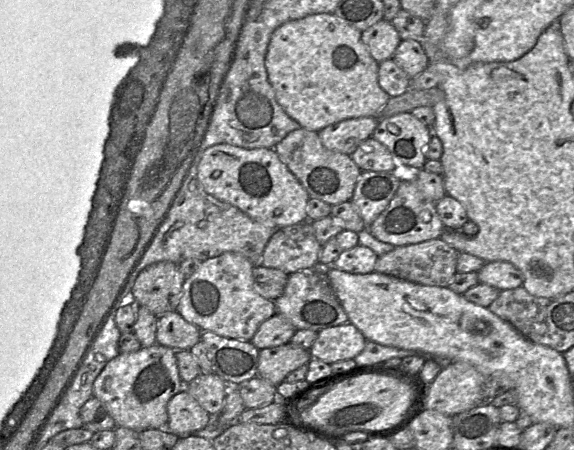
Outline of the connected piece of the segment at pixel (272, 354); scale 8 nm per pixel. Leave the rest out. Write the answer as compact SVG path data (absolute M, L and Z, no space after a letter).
M287 343L259 350L258 376L277 386L297 368L312 359L310 351Z

